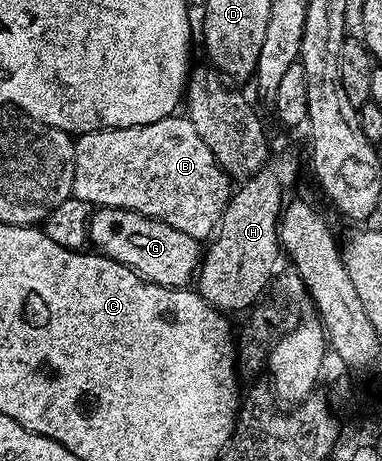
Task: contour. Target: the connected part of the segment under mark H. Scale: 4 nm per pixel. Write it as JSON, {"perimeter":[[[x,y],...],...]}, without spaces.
{"perimeter":[[[292,153],[269,156],[264,166],[243,182],[228,199],[216,232],[202,253],[198,270],[198,292],[215,309],[244,309],[260,297],[272,277],[276,260],[281,260],[280,214],[284,211],[288,188],[300,173],[300,161]]]}

